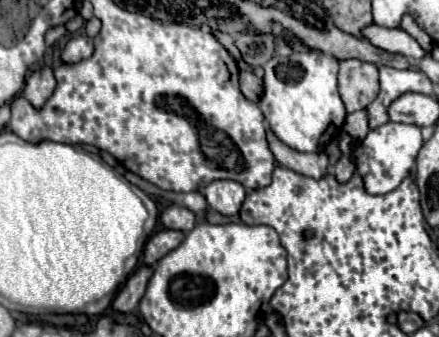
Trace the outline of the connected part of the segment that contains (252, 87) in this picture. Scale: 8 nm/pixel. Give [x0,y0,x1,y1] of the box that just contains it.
[240,69,262,101]

